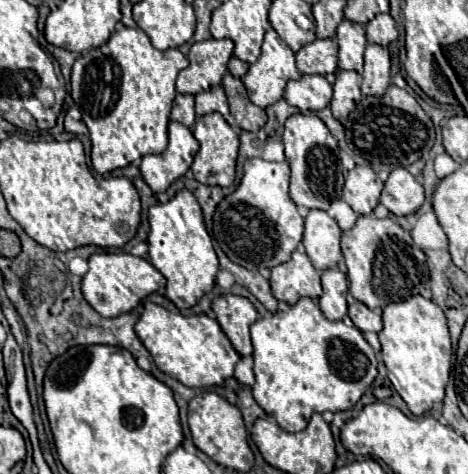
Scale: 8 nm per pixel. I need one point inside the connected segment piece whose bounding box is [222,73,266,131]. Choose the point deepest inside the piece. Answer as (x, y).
(250, 117)

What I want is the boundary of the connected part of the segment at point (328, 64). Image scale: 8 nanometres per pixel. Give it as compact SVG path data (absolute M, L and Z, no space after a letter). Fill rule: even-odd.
M316 39L296 53L296 67L302 75L336 73L338 45L334 39Z

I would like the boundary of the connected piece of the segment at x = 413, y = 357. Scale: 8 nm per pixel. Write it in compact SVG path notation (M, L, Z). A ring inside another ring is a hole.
M412 295L400 303L388 303L384 307L382 321L384 321L384 327L378 333L378 341L382 345L382 359L388 369L388 379L392 381L400 397L406 401L408 409L420 417L436 401L442 401L445 397L446 383L449 381L450 367L452 367L452 343L450 343L446 316L434 301L424 299L422 295Z

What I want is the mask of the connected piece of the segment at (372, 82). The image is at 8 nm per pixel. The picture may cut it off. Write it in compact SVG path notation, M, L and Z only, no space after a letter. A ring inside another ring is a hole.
M366 45L362 93L382 97L390 85L390 55L380 45Z

